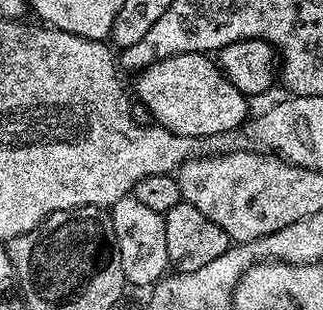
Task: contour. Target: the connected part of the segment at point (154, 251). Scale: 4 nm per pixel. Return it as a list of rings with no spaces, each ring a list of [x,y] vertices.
[[[134,193],[121,197],[109,208],[113,233],[117,237],[117,253],[121,253],[121,269],[133,288],[150,289],[169,271],[169,249],[165,242],[165,221],[161,213],[137,201]]]

